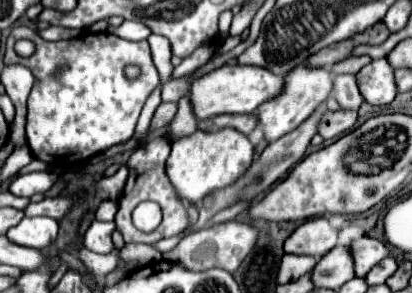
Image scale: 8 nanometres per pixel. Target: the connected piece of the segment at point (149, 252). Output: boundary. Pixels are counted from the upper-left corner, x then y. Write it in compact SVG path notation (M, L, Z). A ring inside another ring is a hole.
M125 244L119 250L119 258L121 258L121 262L137 262L139 266L145 266L151 262L159 262L161 252L147 244Z

